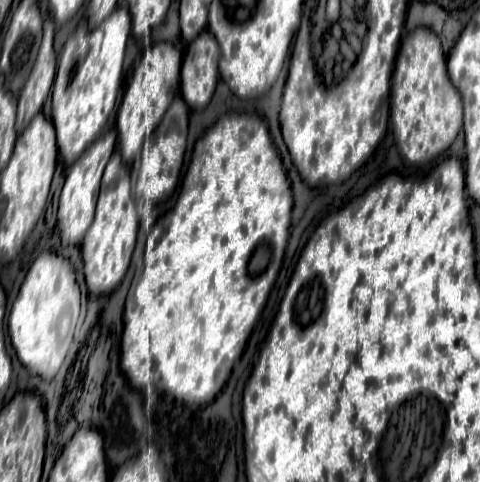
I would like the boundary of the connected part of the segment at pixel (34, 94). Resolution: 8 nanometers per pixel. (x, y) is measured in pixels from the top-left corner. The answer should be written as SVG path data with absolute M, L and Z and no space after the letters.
M46 17L44 23L44 39L36 59L36 65L24 85L24 91L18 97L18 119L16 129L18 135L28 127L28 123L38 115L44 107L46 97L52 91L52 83L56 77L56 51L54 51L54 23Z

